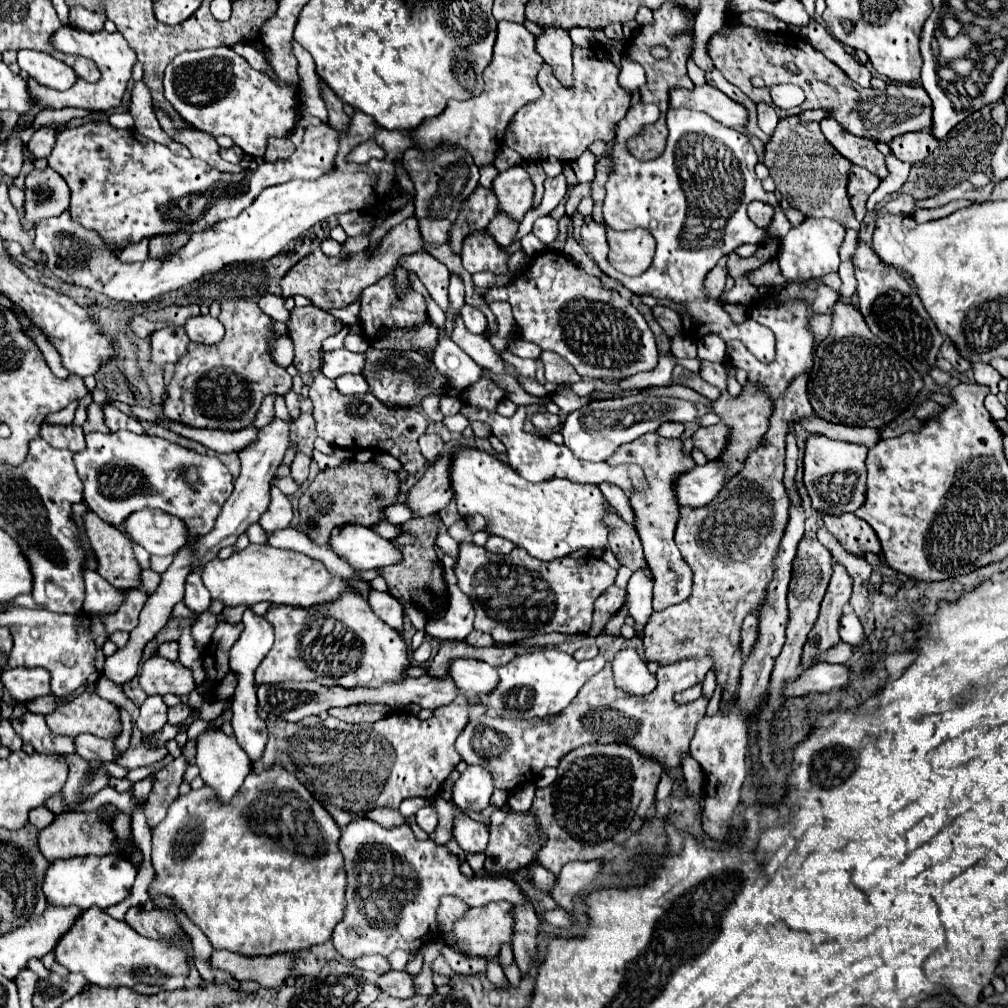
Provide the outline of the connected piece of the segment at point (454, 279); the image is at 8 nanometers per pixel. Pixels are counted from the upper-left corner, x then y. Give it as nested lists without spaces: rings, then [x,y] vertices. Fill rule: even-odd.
[[[450,274],[450,308],[452,312],[460,312],[464,306],[464,282],[458,274]]]

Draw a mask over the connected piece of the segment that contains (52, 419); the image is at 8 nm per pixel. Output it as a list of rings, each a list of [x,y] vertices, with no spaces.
[[[76,404],[68,406],[68,408],[62,408],[60,412],[54,412],[54,414],[48,414],[46,416],[46,422],[48,424],[70,424],[74,420],[74,412],[76,412]]]

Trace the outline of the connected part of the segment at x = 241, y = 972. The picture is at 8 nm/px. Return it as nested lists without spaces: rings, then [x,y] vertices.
[[[214,950],[210,956],[210,966],[228,972],[238,982],[256,980],[264,988],[276,988],[292,974],[296,966],[296,954],[272,954],[248,958],[242,954],[232,954],[228,950]]]

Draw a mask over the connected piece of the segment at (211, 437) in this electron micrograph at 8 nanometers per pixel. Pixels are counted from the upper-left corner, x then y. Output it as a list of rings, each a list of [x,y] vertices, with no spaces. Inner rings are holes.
[[[160,422],[162,426],[170,428],[176,434],[182,434],[190,440],[196,440],[200,444],[204,444],[206,448],[212,448],[216,452],[222,454],[230,454],[230,452],[240,452],[244,450],[244,446],[250,446],[256,438],[258,438],[258,428],[244,428],[238,432],[220,432],[220,430],[206,430],[206,428],[192,428],[180,422]]]

